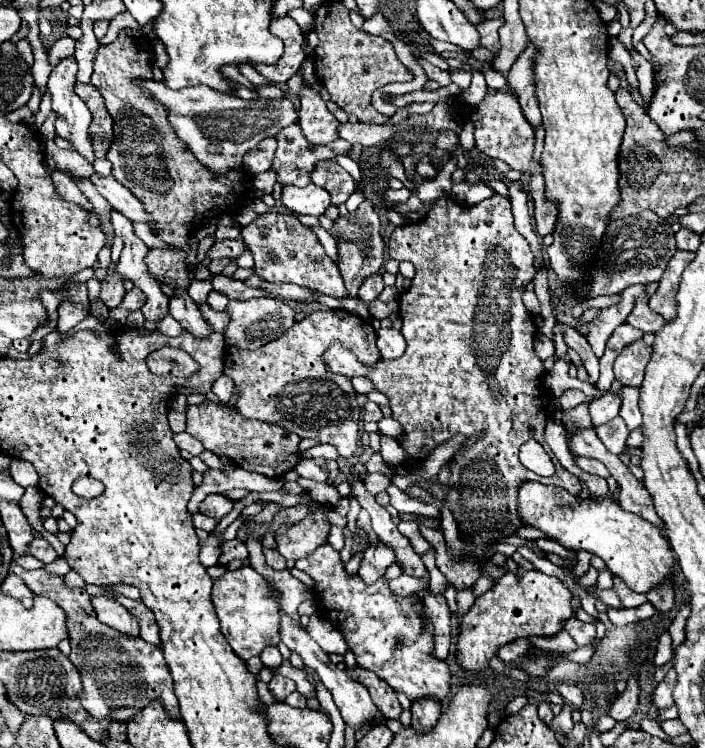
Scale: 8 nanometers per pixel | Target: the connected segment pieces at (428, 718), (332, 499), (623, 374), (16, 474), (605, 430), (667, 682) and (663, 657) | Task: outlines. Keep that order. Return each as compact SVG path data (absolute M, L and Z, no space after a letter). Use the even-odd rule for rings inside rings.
M415 700L411 704L411 714L413 714L411 726L417 732L427 732L437 722L437 718L441 714L441 704L439 704L439 700L437 702L435 700Z
M297 478L297 484L310 492L312 500L321 504L336 506L341 499L335 485L315 482L306 478Z
M643 340L629 344L615 360L615 378L623 386L639 386L643 382L647 360L651 360L651 348Z
M13 458L11 464L9 464L9 470L11 470L11 478L17 482L17 484L23 484L23 488L27 486L37 486L37 472L33 468L31 462L25 462L25 460L19 460L19 458Z
M617 416L615 420L595 428L595 432L601 438L601 442L607 446L609 452L621 454L625 450L625 442L627 442L629 430L627 430L627 424L625 424L625 420L621 416Z
M671 668L667 672L667 676L657 684L657 688L653 690L653 704L655 708L671 708L673 706L673 686L675 686L675 668Z
M661 632L659 640L657 640L657 646L655 646L653 662L655 662L655 666L661 666L669 658L671 658L671 636L669 636L669 632Z

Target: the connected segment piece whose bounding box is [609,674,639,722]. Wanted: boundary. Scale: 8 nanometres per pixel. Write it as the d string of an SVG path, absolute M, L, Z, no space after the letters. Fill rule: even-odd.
M633 674L629 680L627 680L627 688L623 694L619 694L611 708L609 708L609 716L613 716L617 722L621 720L627 720L631 718L639 708L639 688L637 688L637 676Z

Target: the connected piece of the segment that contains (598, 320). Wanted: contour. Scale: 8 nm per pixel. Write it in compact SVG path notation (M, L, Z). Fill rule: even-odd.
M635 284L635 286L629 286L627 290L623 290L619 296L619 304L615 306L609 306L605 310L601 310L595 318L593 318L593 324L589 328L589 334L587 334L587 340L589 344L593 346L593 352L597 354L597 358L603 356L603 350L605 350L605 342L607 338L613 334L613 330L623 324L627 320L627 316L631 314L631 310L635 308L635 300L639 298L647 298L645 294L645 284Z

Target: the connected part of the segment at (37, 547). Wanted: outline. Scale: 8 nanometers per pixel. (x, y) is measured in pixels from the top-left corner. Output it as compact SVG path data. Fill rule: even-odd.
M35 538L35 540L29 544L29 554L35 556L37 560L45 562L45 564L49 564L49 562L53 562L53 560L57 558L57 554L53 554L53 552L55 552L53 546L51 546L45 538Z

